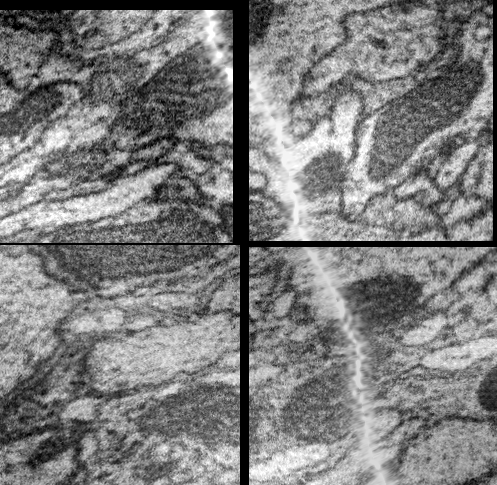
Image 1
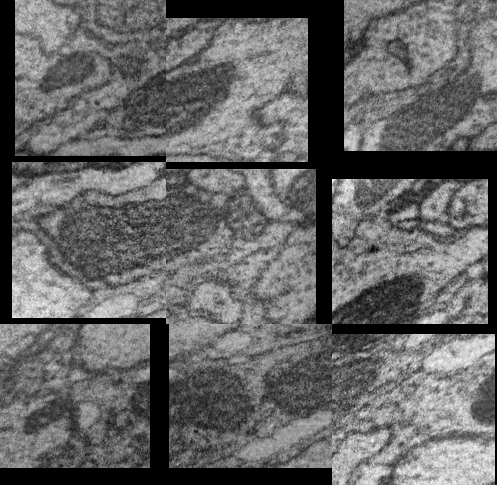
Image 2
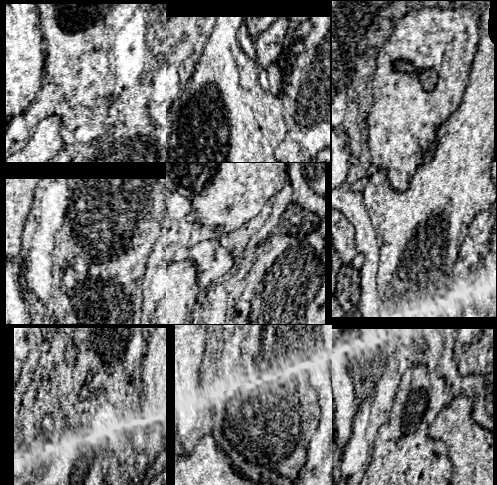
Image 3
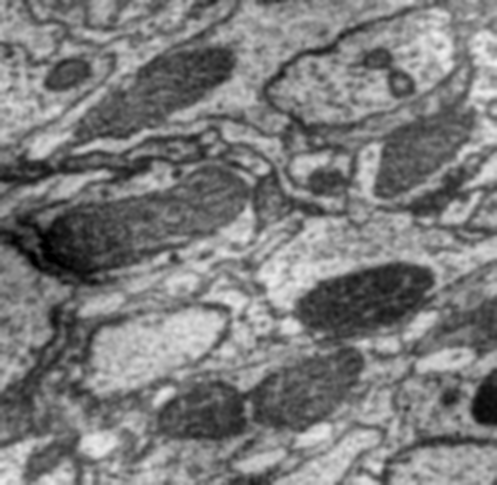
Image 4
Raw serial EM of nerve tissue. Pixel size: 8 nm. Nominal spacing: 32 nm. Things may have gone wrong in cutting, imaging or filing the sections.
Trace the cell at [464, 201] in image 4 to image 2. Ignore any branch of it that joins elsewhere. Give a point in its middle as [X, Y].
[435, 204]

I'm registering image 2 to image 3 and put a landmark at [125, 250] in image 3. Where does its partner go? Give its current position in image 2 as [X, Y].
[271, 374]

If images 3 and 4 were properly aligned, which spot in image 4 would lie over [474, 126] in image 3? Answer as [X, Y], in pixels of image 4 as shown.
[321, 20]

